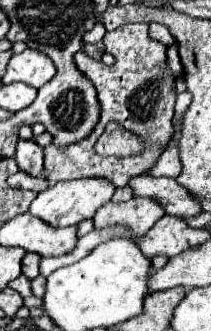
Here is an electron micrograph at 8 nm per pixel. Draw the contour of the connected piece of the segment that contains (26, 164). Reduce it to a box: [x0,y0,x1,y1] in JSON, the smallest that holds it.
[16,141,44,177]

